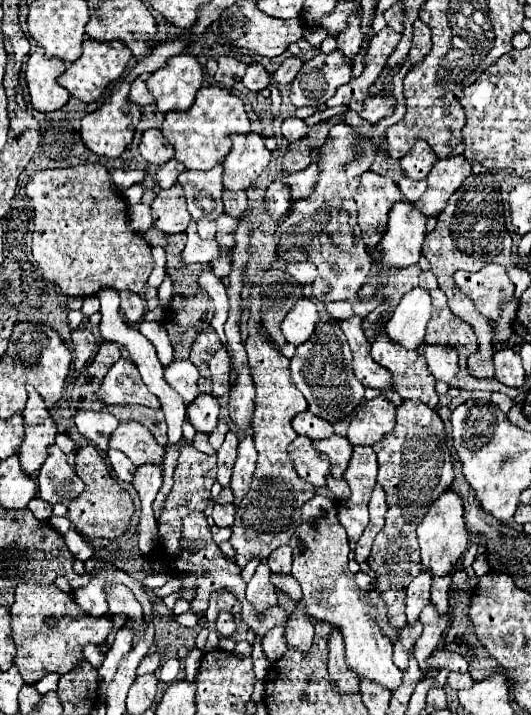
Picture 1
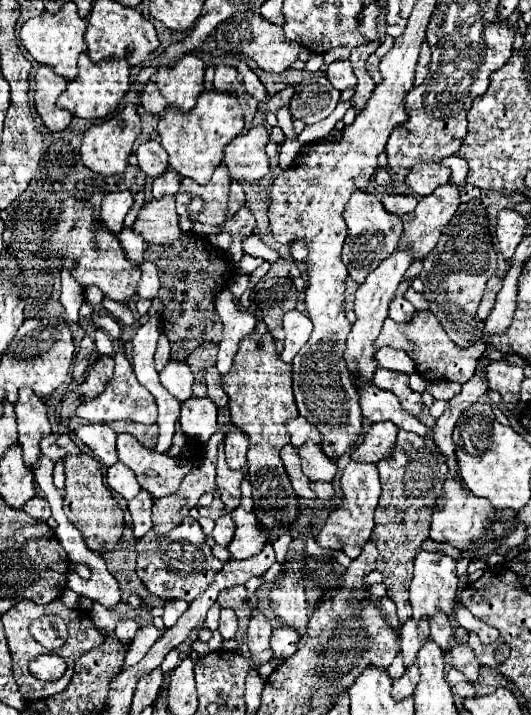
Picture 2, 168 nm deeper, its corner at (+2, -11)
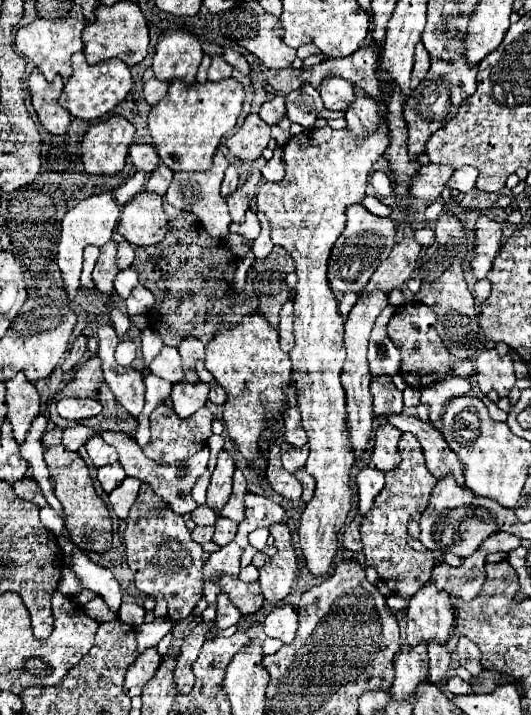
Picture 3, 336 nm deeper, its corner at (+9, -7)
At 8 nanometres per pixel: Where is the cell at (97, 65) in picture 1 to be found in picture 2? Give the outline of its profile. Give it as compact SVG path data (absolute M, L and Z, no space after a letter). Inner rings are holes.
M80 54L78 58L78 78L68 82L68 88L60 94L58 98L58 106L66 108L68 112L72 112L78 118L88 118L88 120L96 120L96 118L104 118L106 114L114 112L116 106L120 104L122 96L130 90L130 66L126 64L124 58L106 59L98 62L92 62L88 58L88 54Z

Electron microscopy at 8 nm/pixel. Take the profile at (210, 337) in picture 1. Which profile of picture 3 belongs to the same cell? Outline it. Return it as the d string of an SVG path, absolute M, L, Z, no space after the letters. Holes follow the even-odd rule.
M193 336L185 338L179 346L177 346L181 358L183 358L183 370L185 370L185 380L187 382L199 382L197 372L195 372L195 364L199 360L203 360L205 356L205 344Z

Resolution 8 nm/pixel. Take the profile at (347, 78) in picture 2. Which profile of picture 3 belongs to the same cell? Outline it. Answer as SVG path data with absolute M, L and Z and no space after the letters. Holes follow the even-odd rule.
M331 78L331 80L327 80L327 84L323 84L323 88L319 92L323 98L323 106L329 110L347 112L349 104L355 102L355 92L353 92L351 84L347 84L347 80Z

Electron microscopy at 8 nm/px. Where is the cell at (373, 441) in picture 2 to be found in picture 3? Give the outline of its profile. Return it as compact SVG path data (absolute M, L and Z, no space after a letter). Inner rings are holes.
M383 424L377 428L377 436L375 436L375 448L371 454L371 464L377 470L391 470L397 468L401 462L401 454L397 450L397 442L401 438L401 430L391 426L391 424Z

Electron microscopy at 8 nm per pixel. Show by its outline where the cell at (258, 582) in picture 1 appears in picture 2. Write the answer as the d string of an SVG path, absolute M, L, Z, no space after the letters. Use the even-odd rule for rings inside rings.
M258 612L258 614L254 614L250 618L246 634L248 634L248 648L252 652L252 660L254 660L256 668L258 668L262 662L272 658L272 652L270 652L272 624L262 612Z

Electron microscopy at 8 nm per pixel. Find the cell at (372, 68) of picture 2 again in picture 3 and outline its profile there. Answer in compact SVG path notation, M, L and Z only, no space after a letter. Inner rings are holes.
M365 46L347 58L327 58L321 64L305 68L299 74L299 78L303 84L319 88L325 78L339 76L339 78L349 80L355 88L361 88L365 92L365 96L373 98L379 104L381 102L381 98L379 98L381 88L379 88L377 76L375 76L377 56L379 56L379 48Z

